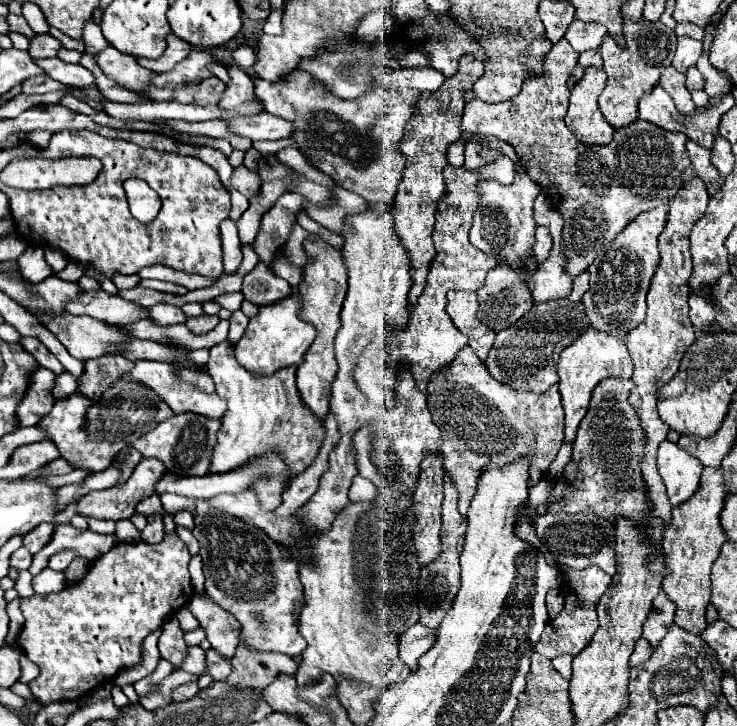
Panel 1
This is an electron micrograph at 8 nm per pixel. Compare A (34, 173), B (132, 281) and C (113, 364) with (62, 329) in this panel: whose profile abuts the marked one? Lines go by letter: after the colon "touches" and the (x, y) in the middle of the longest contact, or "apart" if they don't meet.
A: apart
B: apart
C: touches (98, 356)

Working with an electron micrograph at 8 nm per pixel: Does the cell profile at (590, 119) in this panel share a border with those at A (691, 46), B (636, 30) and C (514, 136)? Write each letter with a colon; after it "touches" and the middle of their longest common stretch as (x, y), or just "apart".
A: apart
B: touches (598, 103)
C: touches (574, 134)

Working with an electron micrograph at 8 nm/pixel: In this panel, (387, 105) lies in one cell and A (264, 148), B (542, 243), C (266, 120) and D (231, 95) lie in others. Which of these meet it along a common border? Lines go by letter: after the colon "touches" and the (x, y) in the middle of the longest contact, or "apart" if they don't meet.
A: touches (295, 141)
B: apart
C: touches (283, 118)
D: touches (253, 86)

